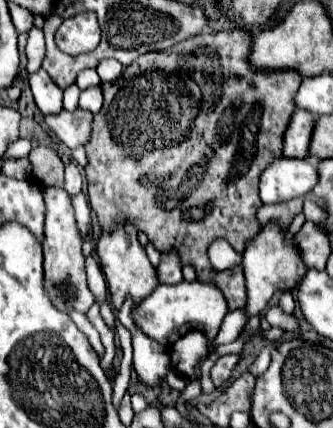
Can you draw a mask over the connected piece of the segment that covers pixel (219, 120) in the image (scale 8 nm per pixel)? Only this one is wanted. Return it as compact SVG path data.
M237 28L179 42L173 46L173 54L147 52L129 64L115 82L103 84L105 102L101 112L95 114L103 116L103 120L95 120L93 138L85 146L89 158L89 166L85 168L89 182L87 194L99 224L107 230L115 218L127 218L147 234L149 242L159 252L175 246L183 264L191 262L195 266L201 282L215 282L227 300L229 312L243 308L247 302L243 266L239 264L227 272L217 272L207 258L207 248L211 240L227 238L241 254L247 240L259 232L261 226L255 218L255 212L261 206L257 190L259 174L269 162L281 156L281 134L295 110L293 94L301 84L301 74L297 70L255 70L249 62L251 48L253 34L245 28Z

